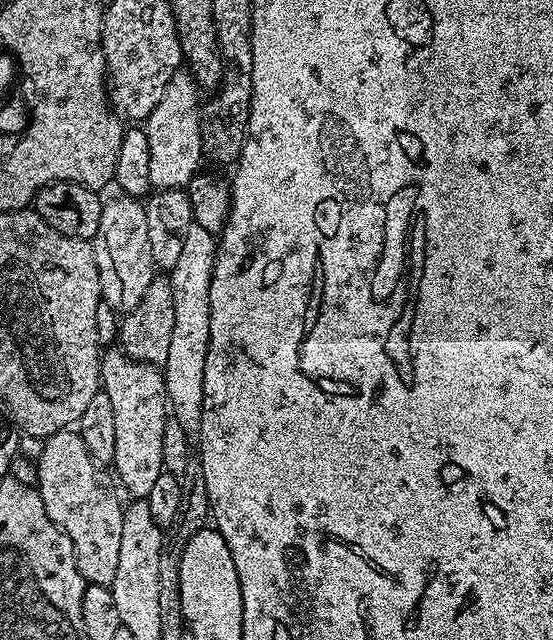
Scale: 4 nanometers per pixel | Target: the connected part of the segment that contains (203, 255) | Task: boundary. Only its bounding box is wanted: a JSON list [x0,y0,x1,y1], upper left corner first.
[162,222,217,437]

